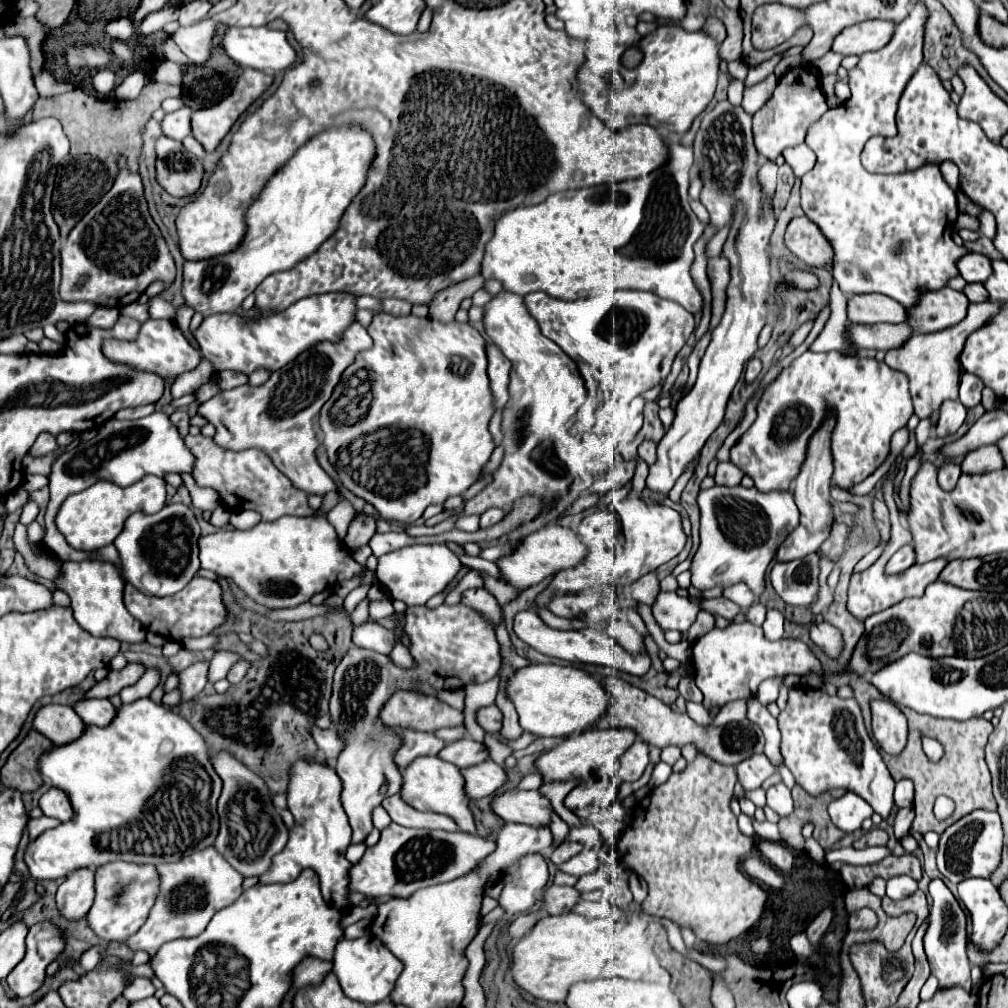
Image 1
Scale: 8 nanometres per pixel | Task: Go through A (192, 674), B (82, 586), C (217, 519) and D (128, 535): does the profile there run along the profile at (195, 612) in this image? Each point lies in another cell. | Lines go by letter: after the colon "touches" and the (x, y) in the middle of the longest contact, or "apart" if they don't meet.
A: apart
B: touches (130, 612)
C: apart
D: touches (159, 596)

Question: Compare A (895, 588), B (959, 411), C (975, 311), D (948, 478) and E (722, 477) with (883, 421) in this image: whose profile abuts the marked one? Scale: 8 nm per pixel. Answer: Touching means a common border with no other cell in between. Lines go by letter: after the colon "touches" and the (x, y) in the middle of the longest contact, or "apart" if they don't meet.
A: apart
B: apart
C: touches (907, 381)
D: apart
E: touches (737, 466)

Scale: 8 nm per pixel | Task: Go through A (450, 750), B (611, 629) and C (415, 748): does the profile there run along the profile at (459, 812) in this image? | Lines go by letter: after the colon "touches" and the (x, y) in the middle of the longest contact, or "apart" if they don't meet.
A: touches (448, 762)
B: apart
C: touches (416, 758)

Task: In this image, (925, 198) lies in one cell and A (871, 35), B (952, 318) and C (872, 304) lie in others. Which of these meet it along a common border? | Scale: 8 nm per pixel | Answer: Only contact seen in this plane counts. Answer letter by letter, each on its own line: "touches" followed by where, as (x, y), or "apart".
A: touches (883, 46)
B: touches (924, 291)
C: touches (880, 294)

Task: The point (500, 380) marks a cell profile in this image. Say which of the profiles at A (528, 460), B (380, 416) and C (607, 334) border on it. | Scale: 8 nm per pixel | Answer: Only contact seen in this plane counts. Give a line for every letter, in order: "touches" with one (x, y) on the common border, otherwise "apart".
A: touches (508, 371)
B: touches (489, 378)
C: apart

